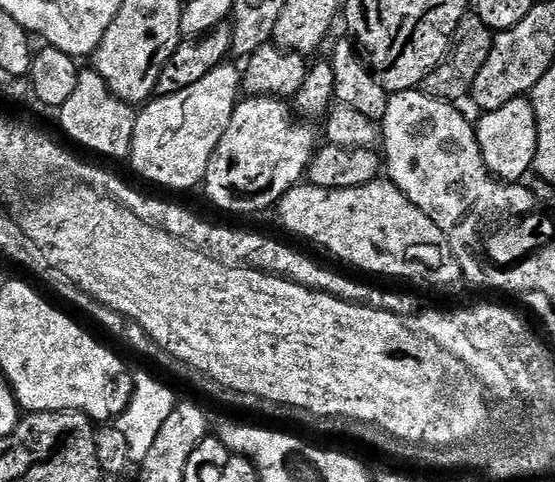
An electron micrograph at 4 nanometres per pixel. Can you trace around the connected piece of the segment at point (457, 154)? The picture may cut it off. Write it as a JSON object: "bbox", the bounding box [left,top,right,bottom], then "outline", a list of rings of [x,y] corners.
{"bbox":[378,88,524,233],"outline":[[[423,88],[407,89],[401,93],[391,94],[386,103],[386,111],[378,128],[384,136],[384,149],[382,148],[382,165],[386,170],[387,180],[398,187],[419,207],[425,215],[432,220],[432,224],[443,233],[448,230],[448,225],[468,225],[461,216],[464,210],[464,201],[469,197],[484,197],[484,201],[492,195],[492,201],[524,201],[524,185],[520,183],[508,183],[499,181],[490,176],[487,169],[482,167],[480,160],[480,148],[473,122],[467,121],[462,114],[456,110],[457,106],[450,101],[442,101],[438,97],[431,97],[425,93]]]}

